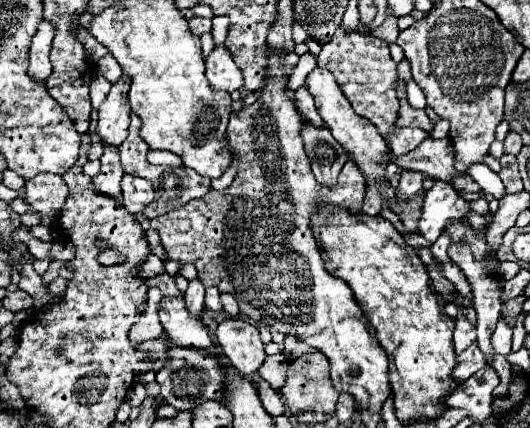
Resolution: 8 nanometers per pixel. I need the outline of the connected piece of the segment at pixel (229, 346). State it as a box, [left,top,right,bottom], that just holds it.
[216,319,266,375]

